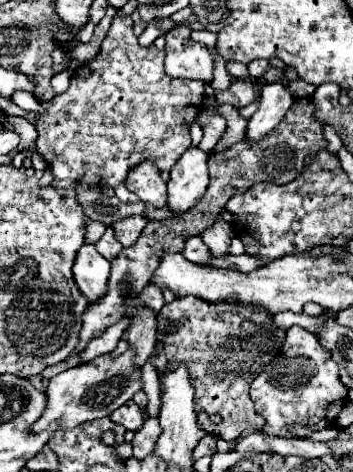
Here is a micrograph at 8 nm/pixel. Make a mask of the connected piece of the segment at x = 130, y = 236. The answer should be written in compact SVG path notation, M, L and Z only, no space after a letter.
M129 216L129 218L123 218L119 222L113 224L113 230L115 230L115 238L125 246L133 246L141 234L141 230L145 228L147 224L147 218L145 216Z

